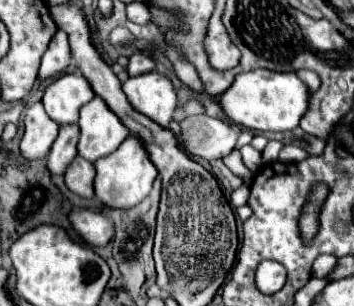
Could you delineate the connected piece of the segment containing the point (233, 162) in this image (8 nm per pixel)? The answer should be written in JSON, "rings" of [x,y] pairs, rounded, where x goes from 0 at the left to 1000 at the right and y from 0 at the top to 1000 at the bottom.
{"rings":[[[655,493],[638,520],[633,520],[633,539],[661,565],[661,572],[672,572],[678,585],[689,585],[689,598],[706,611],[712,605],[712,585],[718,585],[718,565],[684,533],[684,513],[678,513],[678,500],[672,493]]]}

